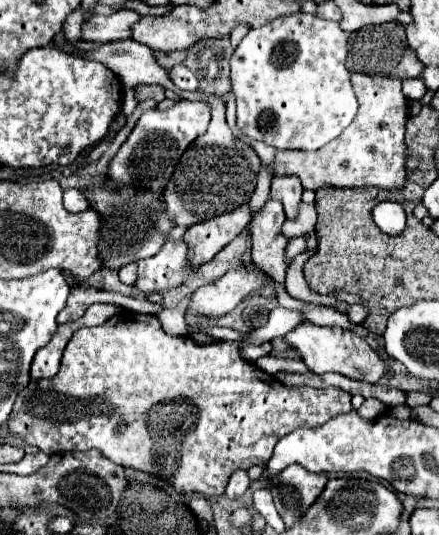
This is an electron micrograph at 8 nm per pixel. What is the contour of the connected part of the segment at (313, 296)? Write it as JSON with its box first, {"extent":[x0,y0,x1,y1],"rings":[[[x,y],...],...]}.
{"extent":[285,253,337,305],"rings":[[[301,253],[293,259],[291,269],[287,269],[287,279],[285,279],[285,289],[293,299],[301,299],[305,303],[317,303],[317,305],[333,305],[337,299],[335,297],[327,297],[327,295],[319,295],[315,291],[309,289],[305,277],[303,277],[303,263],[309,259],[307,253]]]}

